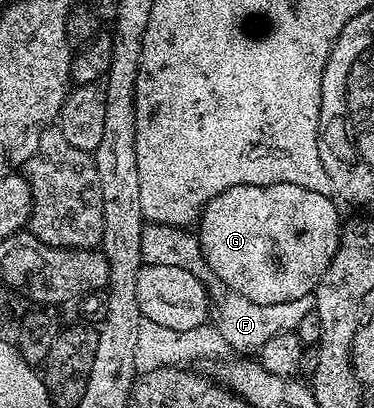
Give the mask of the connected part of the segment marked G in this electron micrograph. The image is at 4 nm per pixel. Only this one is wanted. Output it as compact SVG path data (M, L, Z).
M293 183L238 185L237 187L229 187L229 191L221 191L221 195L217 195L204 207L203 216L200 217L197 222L197 236L200 246L203 249L204 257L209 263L209 267L216 273L217 279L221 279L221 283L227 285L227 288L252 300L253 303L286 303L291 299L310 298L315 292L315 287L318 285L321 275L325 275L325 271L329 267L329 263L333 259L333 255L339 246L341 220L339 221L339 209L330 201L331 199L326 193L309 191L305 187L297 187Z

